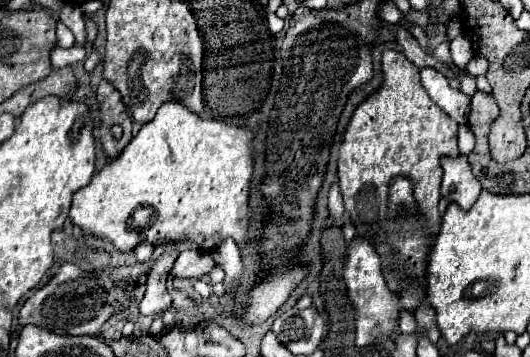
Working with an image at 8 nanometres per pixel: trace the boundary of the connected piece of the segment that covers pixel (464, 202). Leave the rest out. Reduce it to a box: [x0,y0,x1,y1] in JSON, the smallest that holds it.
[442,156,482,210]

